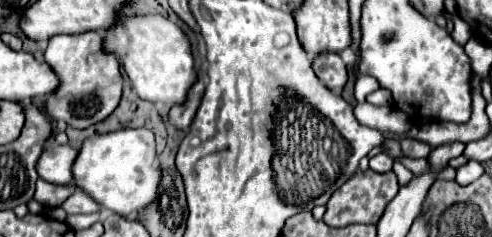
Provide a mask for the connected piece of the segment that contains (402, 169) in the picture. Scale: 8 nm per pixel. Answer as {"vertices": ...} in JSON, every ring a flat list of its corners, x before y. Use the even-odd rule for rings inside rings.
{"vertices":[[398,161,394,162,392,170,396,174,400,186,407,184,412,179,413,173]]}

